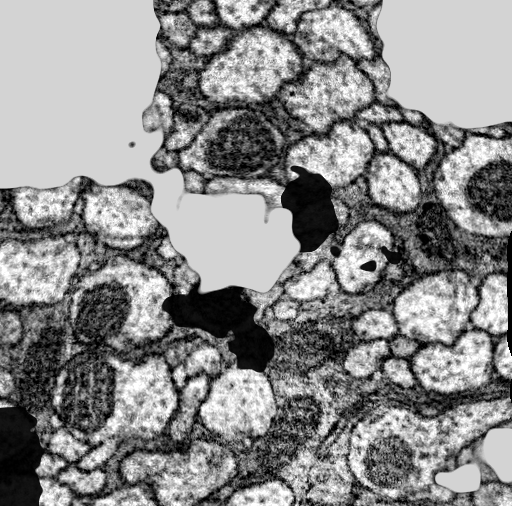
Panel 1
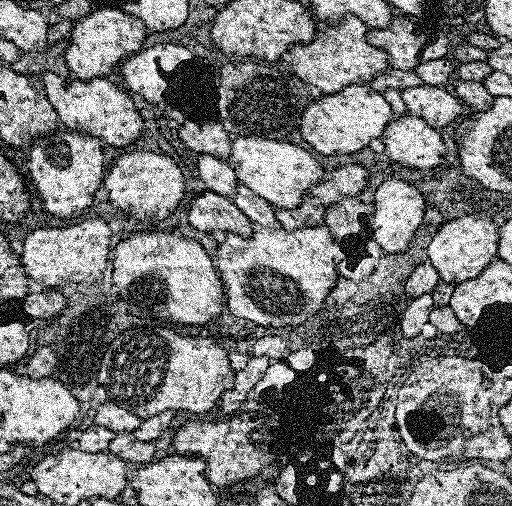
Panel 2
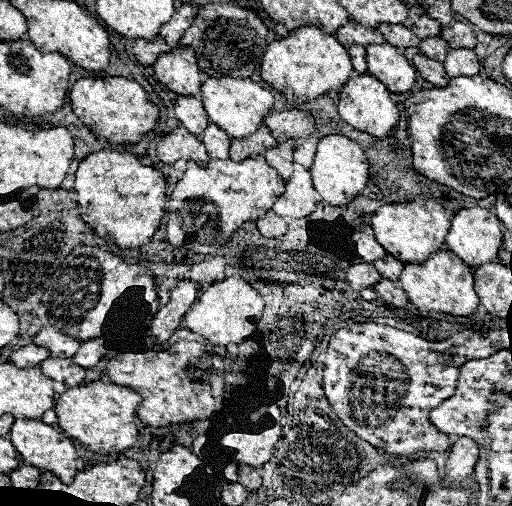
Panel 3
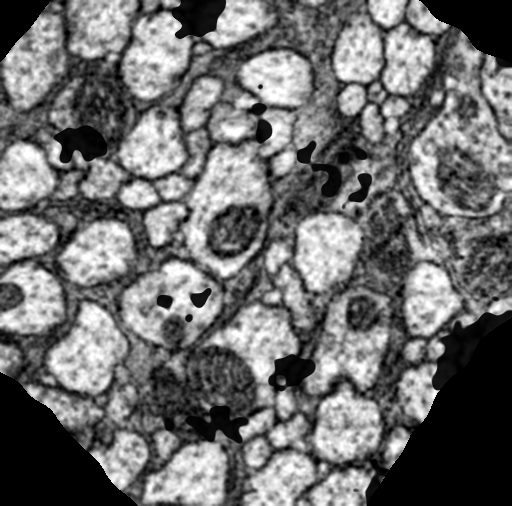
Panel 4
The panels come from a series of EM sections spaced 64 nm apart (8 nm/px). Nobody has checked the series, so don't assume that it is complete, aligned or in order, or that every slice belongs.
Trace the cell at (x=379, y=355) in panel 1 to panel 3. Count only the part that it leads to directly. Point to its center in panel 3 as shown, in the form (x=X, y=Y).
(x=361, y=276)

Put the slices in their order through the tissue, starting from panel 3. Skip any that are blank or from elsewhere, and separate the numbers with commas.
3, 4, 2, 1

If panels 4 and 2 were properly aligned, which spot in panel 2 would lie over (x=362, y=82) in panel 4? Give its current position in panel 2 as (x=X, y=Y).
(x=440, y=270)

